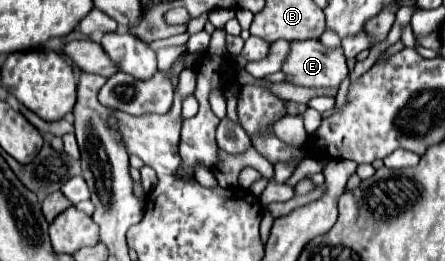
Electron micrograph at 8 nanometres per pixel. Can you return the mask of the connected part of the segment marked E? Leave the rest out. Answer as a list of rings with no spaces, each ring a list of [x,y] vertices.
[[[319,39],[307,41],[291,41],[291,55],[287,55],[287,63],[283,63],[285,81],[301,87],[337,87],[347,75],[347,63],[343,49],[327,49]]]

